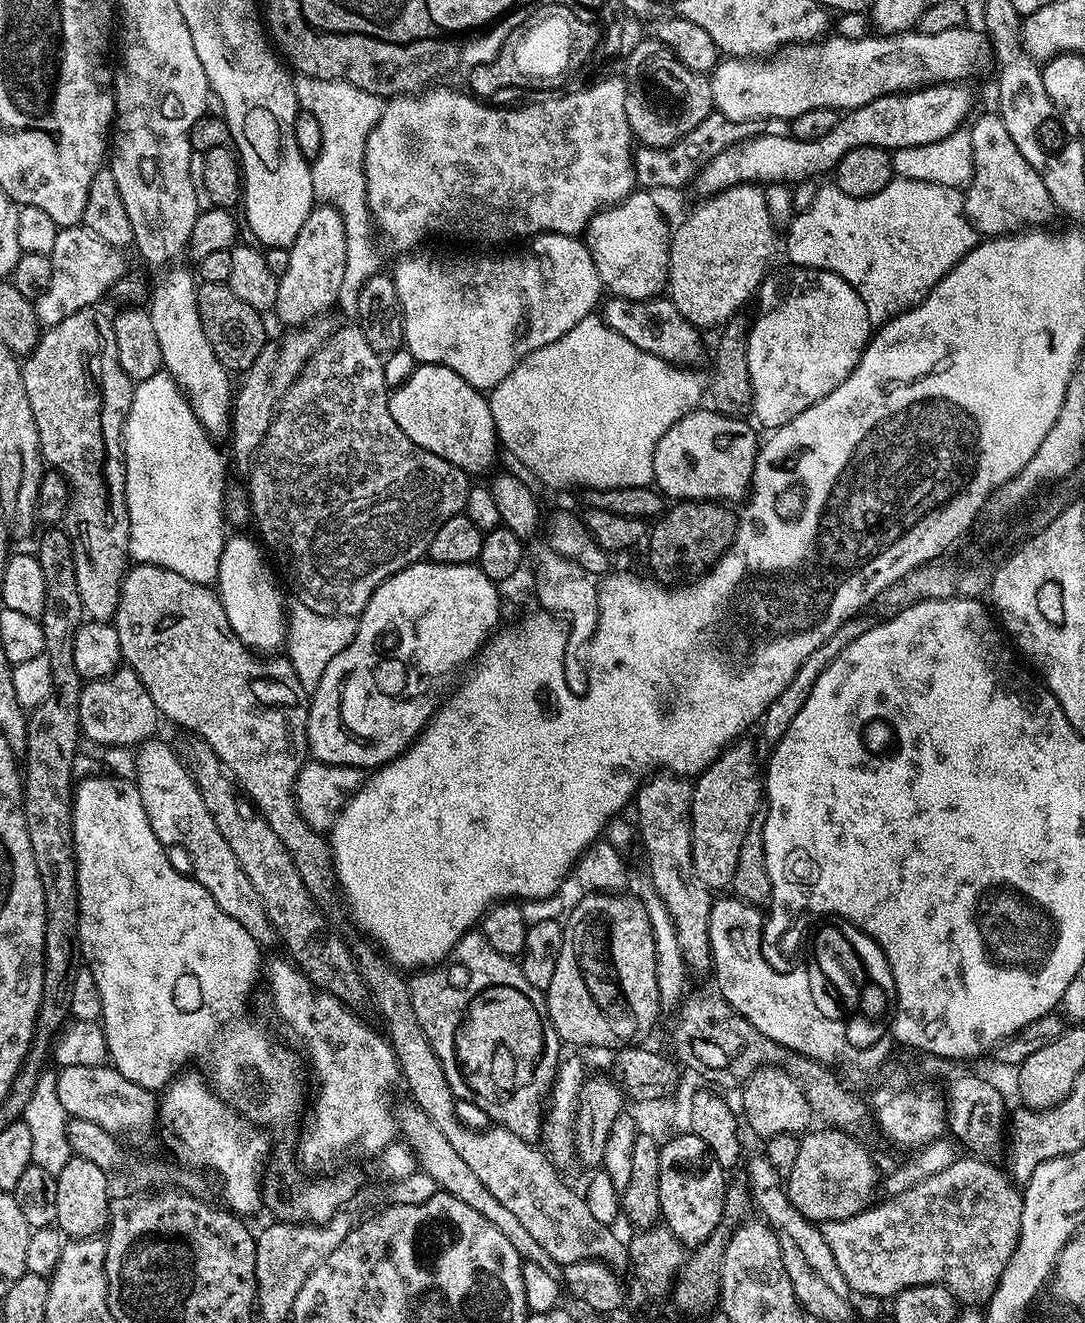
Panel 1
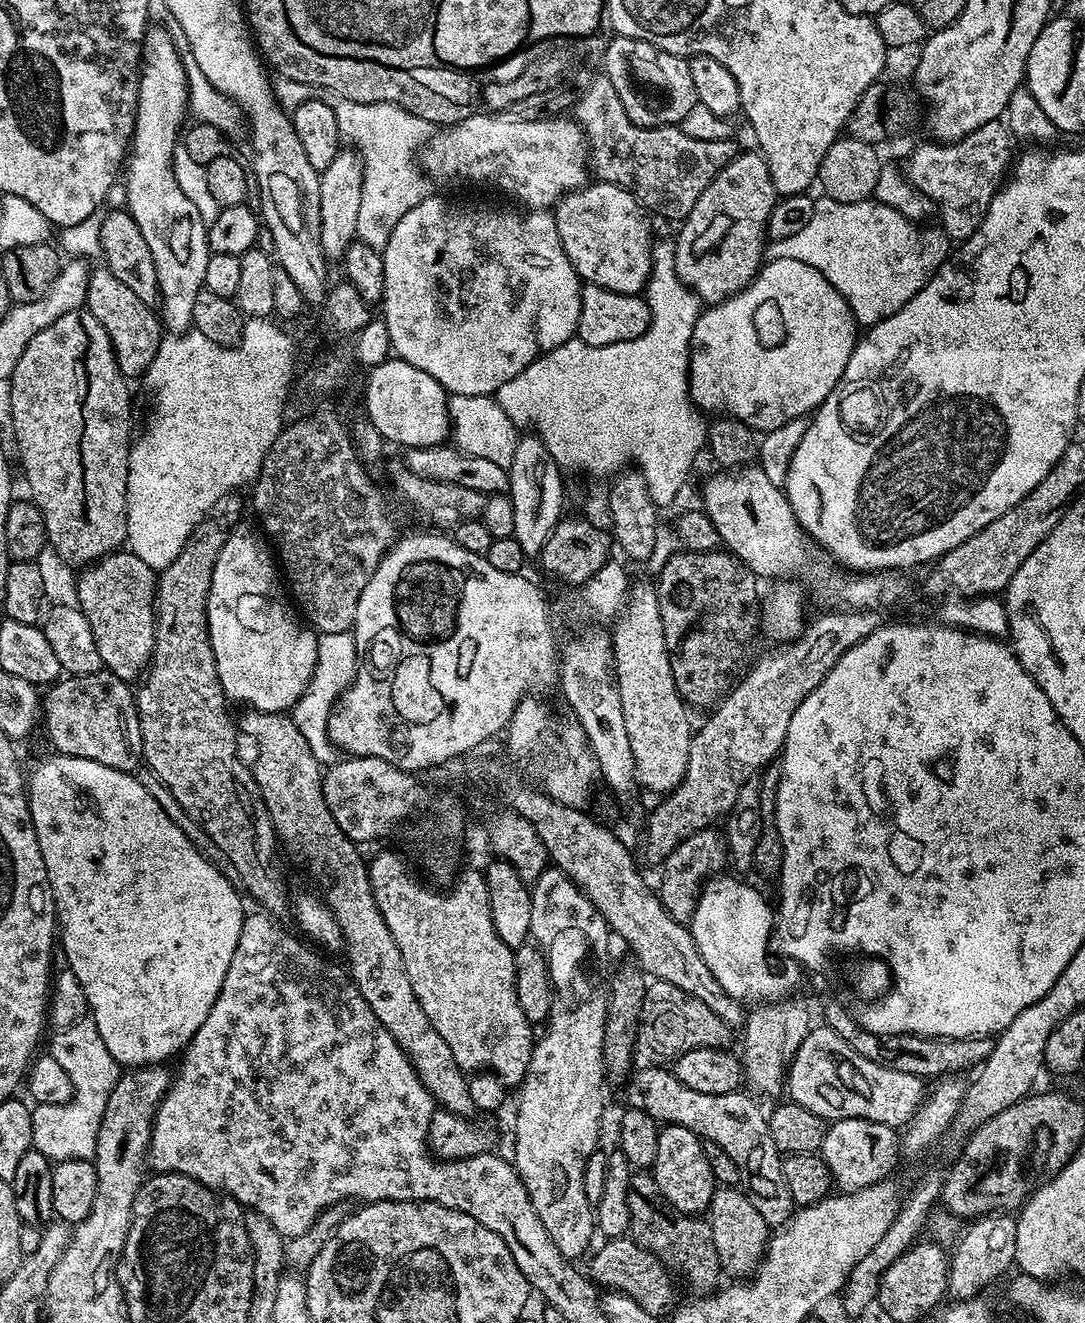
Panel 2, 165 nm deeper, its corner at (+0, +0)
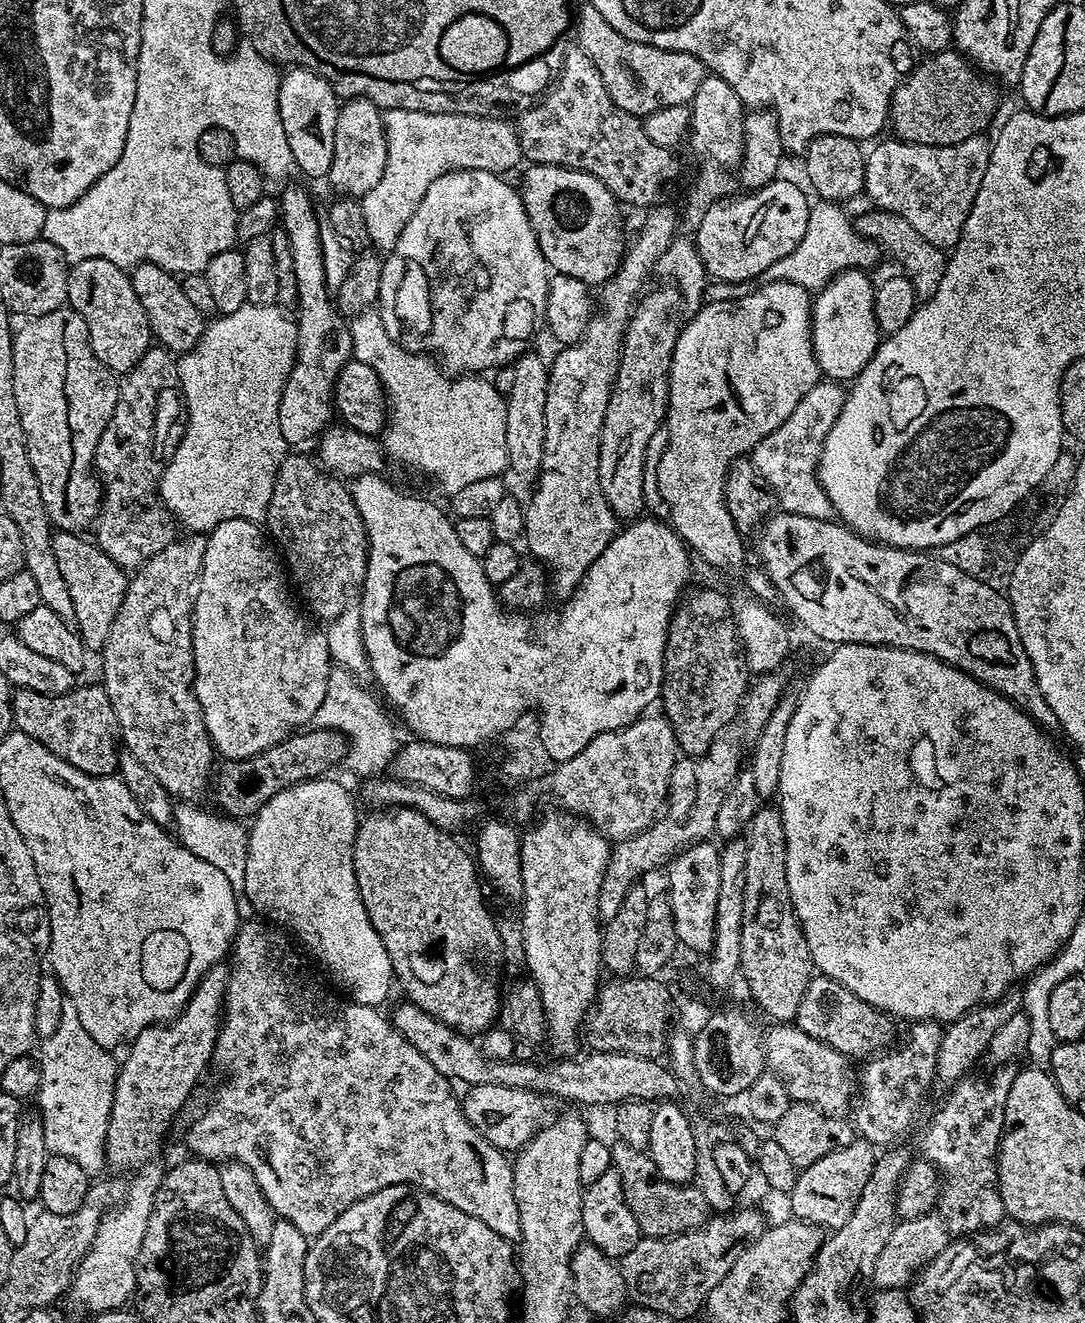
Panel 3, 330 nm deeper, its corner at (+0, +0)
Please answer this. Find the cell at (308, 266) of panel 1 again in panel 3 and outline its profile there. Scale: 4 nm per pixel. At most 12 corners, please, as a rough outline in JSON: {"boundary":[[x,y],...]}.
{"boundary":[[373,100],[341,103],[337,193],[363,198],[387,166],[384,112]]}

